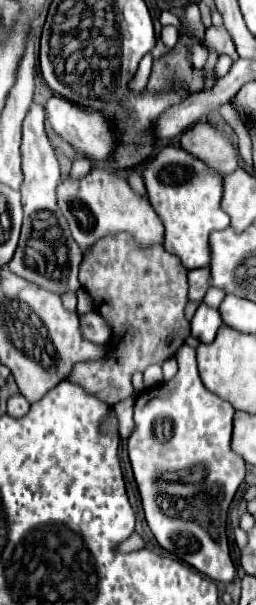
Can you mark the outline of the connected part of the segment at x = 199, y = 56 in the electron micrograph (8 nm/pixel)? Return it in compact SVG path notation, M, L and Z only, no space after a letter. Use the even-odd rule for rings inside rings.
M195 42L193 48L191 48L191 60L193 60L193 66L195 66L195 68L205 68L207 58L209 58L207 50L205 50L199 42Z

